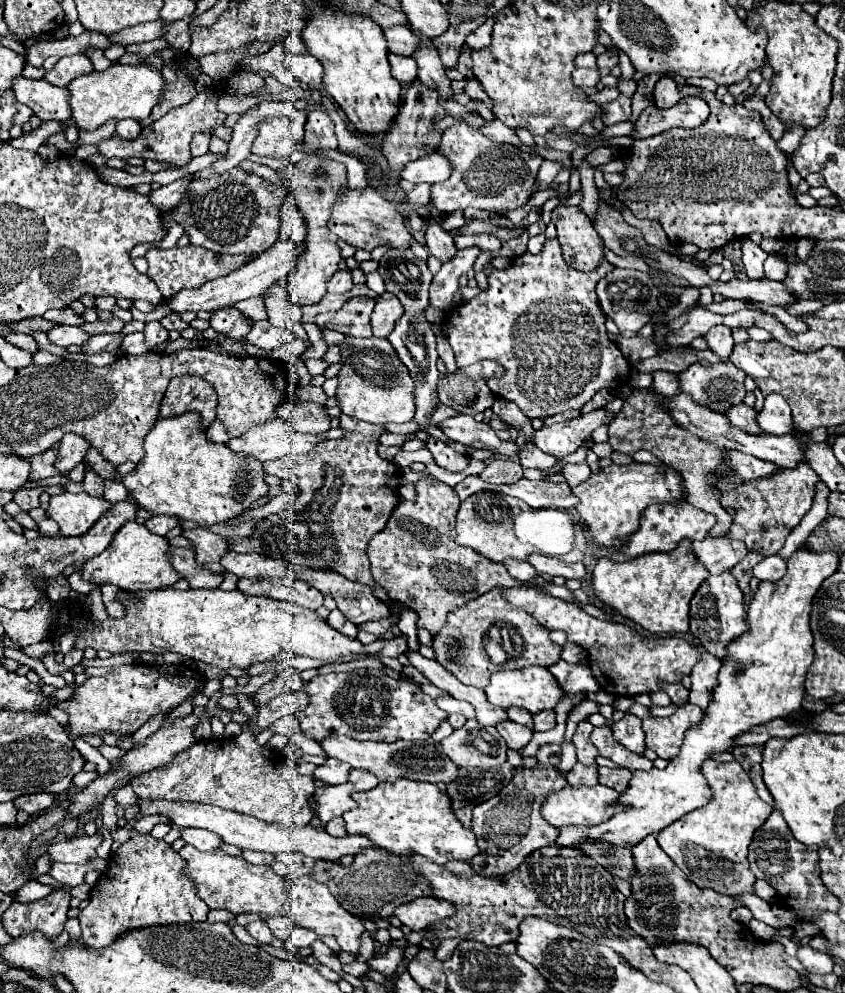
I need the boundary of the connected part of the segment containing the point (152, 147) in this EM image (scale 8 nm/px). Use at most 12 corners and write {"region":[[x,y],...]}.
{"region":[[216,91],[170,109],[132,139],[98,143],[106,157],[186,165],[190,139],[224,125]]}

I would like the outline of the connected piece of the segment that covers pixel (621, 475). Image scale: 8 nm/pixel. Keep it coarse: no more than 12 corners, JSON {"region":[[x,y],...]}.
{"region":[[610,465],[572,489],[600,547],[652,503],[682,497],[672,467]]}

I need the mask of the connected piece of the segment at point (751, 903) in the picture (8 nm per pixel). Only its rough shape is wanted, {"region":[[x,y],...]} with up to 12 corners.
{"region":[[758,895],[736,897],[756,919],[780,927],[780,917],[772,905]]}

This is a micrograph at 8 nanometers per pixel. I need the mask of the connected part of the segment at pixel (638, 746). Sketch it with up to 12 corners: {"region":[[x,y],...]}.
{"region":[[626,711],[612,725],[618,743],[644,753],[642,719]]}

